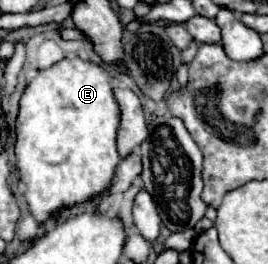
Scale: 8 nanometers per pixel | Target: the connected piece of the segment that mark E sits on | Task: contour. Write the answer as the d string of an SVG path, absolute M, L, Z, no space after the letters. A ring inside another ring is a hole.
M80 58L62 60L28 84L20 100L16 122L16 168L26 184L24 196L38 224L60 214L62 206L94 204L112 184L114 168L120 162L116 132L120 110L110 86L110 74Z

